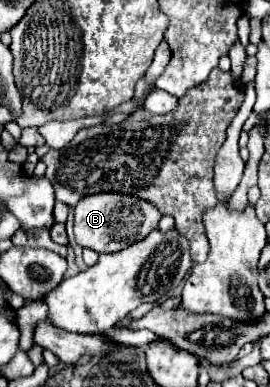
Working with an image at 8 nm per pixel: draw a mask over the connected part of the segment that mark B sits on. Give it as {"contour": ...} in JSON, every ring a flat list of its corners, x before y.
{"contour":[[97,193,83,197,75,207,75,239,81,247,97,253,117,253,145,239,159,223,161,213,151,203,119,193]]}

